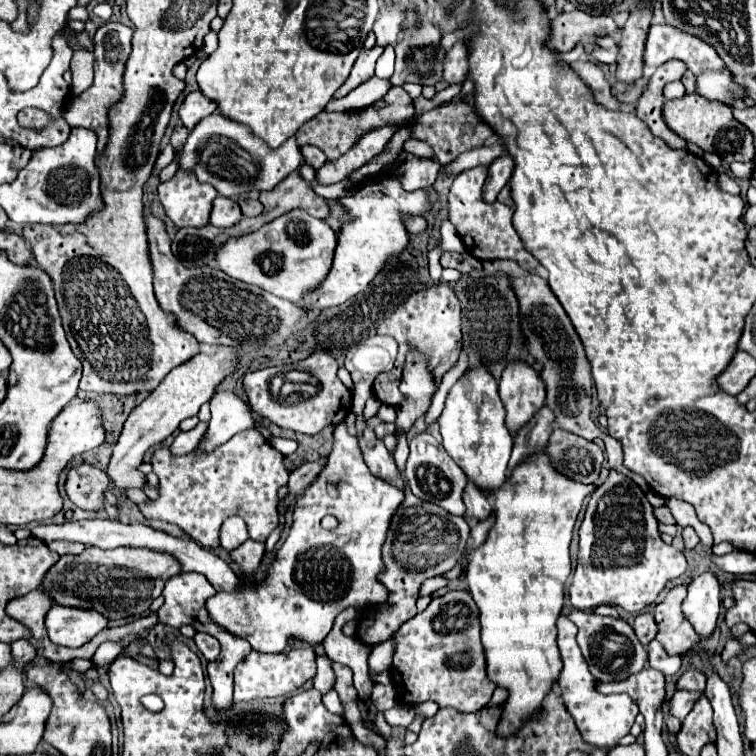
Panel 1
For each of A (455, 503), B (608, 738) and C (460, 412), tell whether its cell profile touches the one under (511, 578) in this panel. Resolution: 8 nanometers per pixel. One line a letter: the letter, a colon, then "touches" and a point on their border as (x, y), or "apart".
A: apart
B: touches (559, 650)
C: touches (495, 491)

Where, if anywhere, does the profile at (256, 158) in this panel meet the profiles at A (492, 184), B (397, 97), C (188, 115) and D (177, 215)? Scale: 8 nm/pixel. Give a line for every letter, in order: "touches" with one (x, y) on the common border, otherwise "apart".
A: apart
B: touches (296, 142)
C: touches (202, 119)
D: touches (200, 181)

